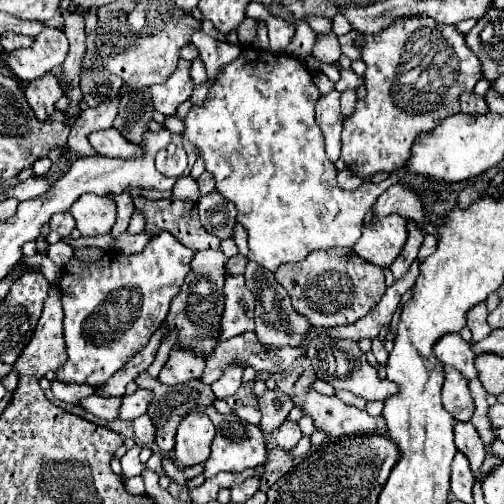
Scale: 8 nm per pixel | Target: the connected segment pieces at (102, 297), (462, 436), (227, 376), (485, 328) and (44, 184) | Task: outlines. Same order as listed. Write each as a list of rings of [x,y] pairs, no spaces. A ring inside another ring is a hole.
[[[168,233],[156,235],[140,253],[134,255],[122,255],[112,253],[110,257],[104,257],[96,263],[80,261],[76,255],[64,265],[64,273],[60,279],[60,291],[62,291],[62,307],[64,307],[64,337],[66,337],[66,349],[68,359],[66,363],[56,371],[58,381],[64,383],[86,383],[92,387],[98,387],[106,383],[120,367],[126,365],[128,359],[132,359],[152,337],[152,333],[160,327],[160,323],[168,315],[168,307],[172,297],[180,291],[180,285],[190,269],[194,251],[184,247],[176,237]]]
[[[456,423],[454,425],[454,443],[456,443],[458,451],[462,451],[468,457],[470,469],[474,473],[478,473],[480,465],[486,459],[486,447],[484,447],[482,439],[478,437],[474,425],[472,423]]]
[[[236,365],[228,367],[228,369],[224,371],[224,375],[222,375],[218,381],[212,383],[214,395],[216,395],[218,399],[226,399],[226,397],[234,395],[234,393],[238,391],[240,383],[242,383],[240,379],[242,379],[242,367],[236,367]]]
[[[478,303],[470,313],[468,313],[468,329],[472,331],[472,343],[478,343],[480,339],[488,337],[490,335],[490,325],[486,321],[488,317],[488,309],[484,303]]]
[[[30,177],[24,183],[10,187],[8,197],[16,197],[20,201],[26,201],[26,199],[34,199],[34,197],[44,195],[48,189],[50,189],[50,183],[44,177]]]

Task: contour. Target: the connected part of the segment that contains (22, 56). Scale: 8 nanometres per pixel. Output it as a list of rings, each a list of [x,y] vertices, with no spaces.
[[[46,27],[28,49],[18,49],[12,53],[6,53],[6,63],[12,69],[12,73],[30,83],[44,73],[58,71],[68,55],[70,43],[62,29]]]

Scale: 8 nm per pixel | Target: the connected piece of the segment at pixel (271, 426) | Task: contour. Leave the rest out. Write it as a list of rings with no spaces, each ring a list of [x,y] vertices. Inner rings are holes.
[[[266,391],[262,397],[258,397],[258,405],[262,411],[262,421],[258,427],[266,437],[270,437],[280,427],[280,423],[286,421],[286,415],[294,407],[292,399],[278,391]]]

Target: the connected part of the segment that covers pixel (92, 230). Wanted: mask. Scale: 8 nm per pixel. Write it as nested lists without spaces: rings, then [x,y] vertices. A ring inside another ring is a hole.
[[[84,195],[72,207],[70,213],[76,219],[76,229],[84,237],[104,235],[116,221],[116,203],[100,195]]]

